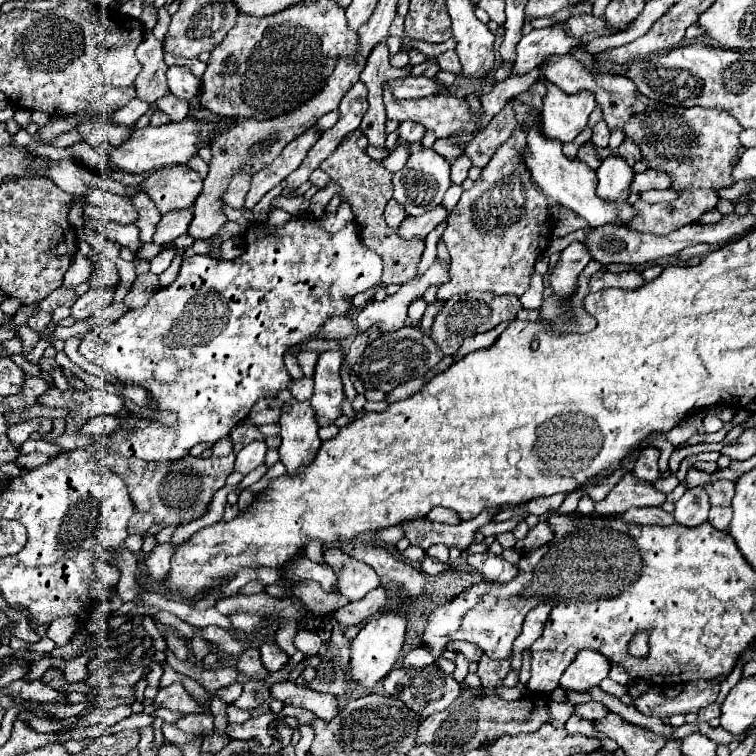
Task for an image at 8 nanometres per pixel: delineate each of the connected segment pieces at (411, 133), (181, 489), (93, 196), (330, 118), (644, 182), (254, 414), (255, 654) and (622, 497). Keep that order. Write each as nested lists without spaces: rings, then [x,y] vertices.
[[[401,122],[397,132],[399,132],[399,138],[403,138],[405,142],[419,142],[425,134],[425,128],[417,122]]]
[[[107,452],[105,462],[127,482],[135,508],[139,512],[151,512],[155,516],[155,522],[169,526],[185,524],[193,516],[201,516],[207,510],[213,494],[225,484],[225,478],[233,472],[235,454],[229,454],[225,458],[211,456],[207,460],[199,456],[187,456],[177,462],[155,464],[137,458],[121,458],[113,452]]]
[[[89,190],[87,200],[95,206],[99,206],[111,220],[121,224],[133,224],[137,220],[137,212],[129,198],[121,198],[119,194],[109,194],[105,190]]]
[[[333,110],[333,112],[329,112],[329,114],[325,114],[325,116],[321,116],[317,122],[315,122],[315,130],[319,130],[319,132],[325,132],[327,128],[331,128],[335,122],[339,120],[339,110]]]
[[[647,168],[645,172],[635,174],[633,186],[631,186],[631,194],[639,194],[639,192],[651,190],[651,188],[665,190],[669,186],[671,186],[671,180],[669,180],[669,176],[663,170],[651,170],[651,168]]]
[[[267,400],[257,402],[257,406],[249,412],[249,422],[255,426],[263,426],[263,424],[273,424],[279,418],[279,410],[271,410]]]
[[[247,648],[247,650],[237,658],[237,668],[239,668],[239,672],[243,672],[243,674],[249,676],[249,678],[257,678],[257,680],[267,678],[267,670],[265,670],[263,664],[261,664],[259,650],[257,650],[257,648]]]
[[[631,472],[613,486],[613,490],[595,504],[595,514],[599,516],[615,516],[623,514],[629,508],[643,508],[643,506],[661,506],[665,502],[665,494],[657,492],[651,482],[635,478]]]

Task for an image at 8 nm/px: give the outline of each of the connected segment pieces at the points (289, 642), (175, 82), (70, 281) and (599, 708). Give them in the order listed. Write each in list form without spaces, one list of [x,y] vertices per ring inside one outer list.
[[[289,623],[288,625],[281,625],[275,632],[275,641],[281,649],[287,652],[289,656],[292,656],[297,649],[293,644],[293,638],[296,636],[298,629],[295,623]]]
[[[171,66],[167,70],[167,80],[169,80],[169,90],[179,98],[193,100],[199,94],[201,80],[195,78],[187,66]]]
[[[77,254],[65,274],[65,280],[63,280],[63,286],[61,288],[77,288],[79,284],[87,282],[89,276],[91,276],[93,268],[91,268],[91,262],[87,258],[83,258],[81,254]]]
[[[587,702],[587,704],[579,704],[575,714],[587,720],[601,720],[605,718],[605,714],[611,714],[611,710],[603,702]]]

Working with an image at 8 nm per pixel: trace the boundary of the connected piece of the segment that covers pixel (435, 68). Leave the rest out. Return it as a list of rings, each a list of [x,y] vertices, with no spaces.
[[[427,60],[427,62],[419,64],[419,66],[413,66],[413,68],[409,70],[409,76],[425,76],[425,78],[435,78],[435,74],[437,74],[437,72],[439,72],[439,64],[437,64],[437,62]]]

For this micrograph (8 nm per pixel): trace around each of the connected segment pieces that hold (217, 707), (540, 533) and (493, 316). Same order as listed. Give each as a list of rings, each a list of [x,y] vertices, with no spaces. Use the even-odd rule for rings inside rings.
[[[216,695],[211,698],[209,709],[214,717],[214,730],[224,732],[228,726],[226,711],[227,707],[228,704],[226,704]]]
[[[541,520],[535,528],[529,530],[529,534],[527,534],[523,540],[519,540],[519,542],[515,544],[515,550],[523,556],[525,552],[531,552],[531,550],[535,550],[535,548],[539,548],[539,546],[545,546],[551,538],[553,538],[553,532],[551,532],[549,524],[547,524],[545,520]]]
[[[467,292],[467,294],[457,294],[453,298],[449,298],[443,306],[443,310],[437,314],[433,330],[431,330],[431,338],[433,342],[443,350],[443,354],[455,354],[463,340],[487,330],[493,330],[495,326],[499,326],[501,322],[511,322],[515,320],[517,312],[521,310],[521,302],[517,296],[513,294],[505,294],[505,296],[497,296],[497,294],[489,294],[489,292]]]

